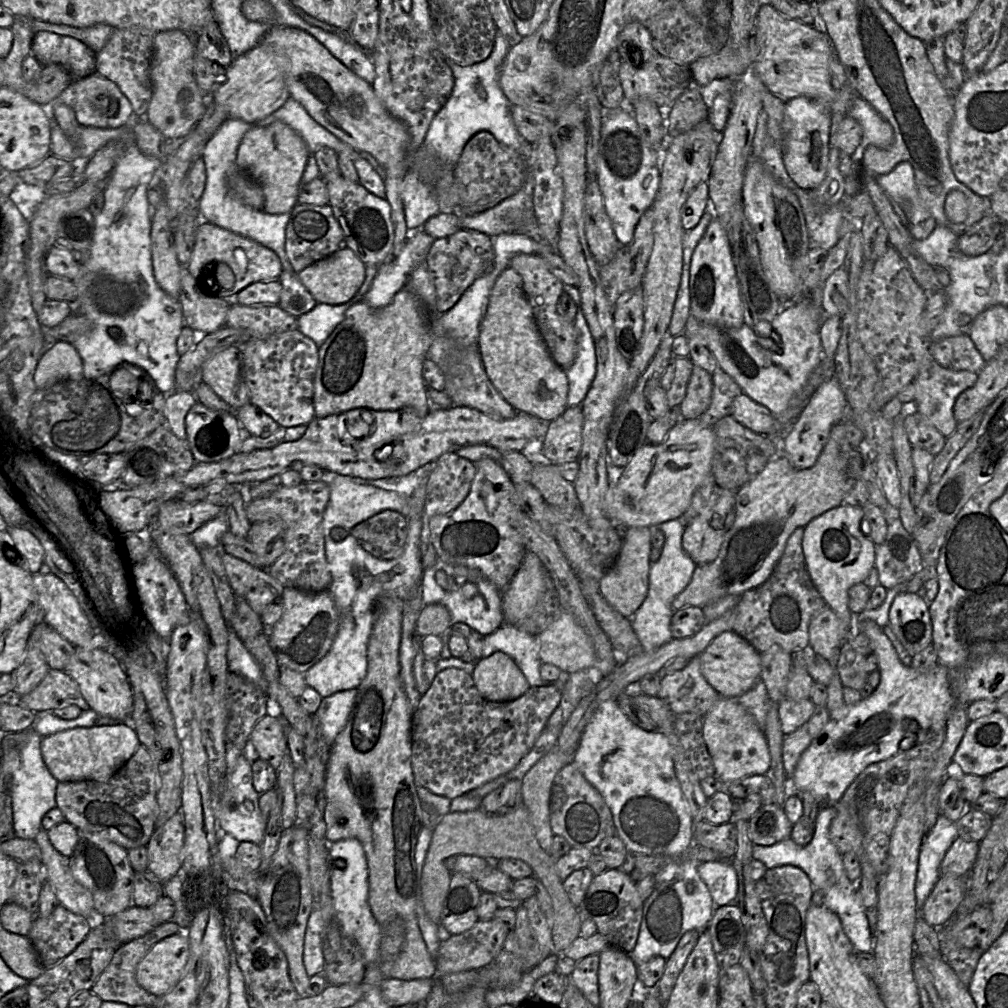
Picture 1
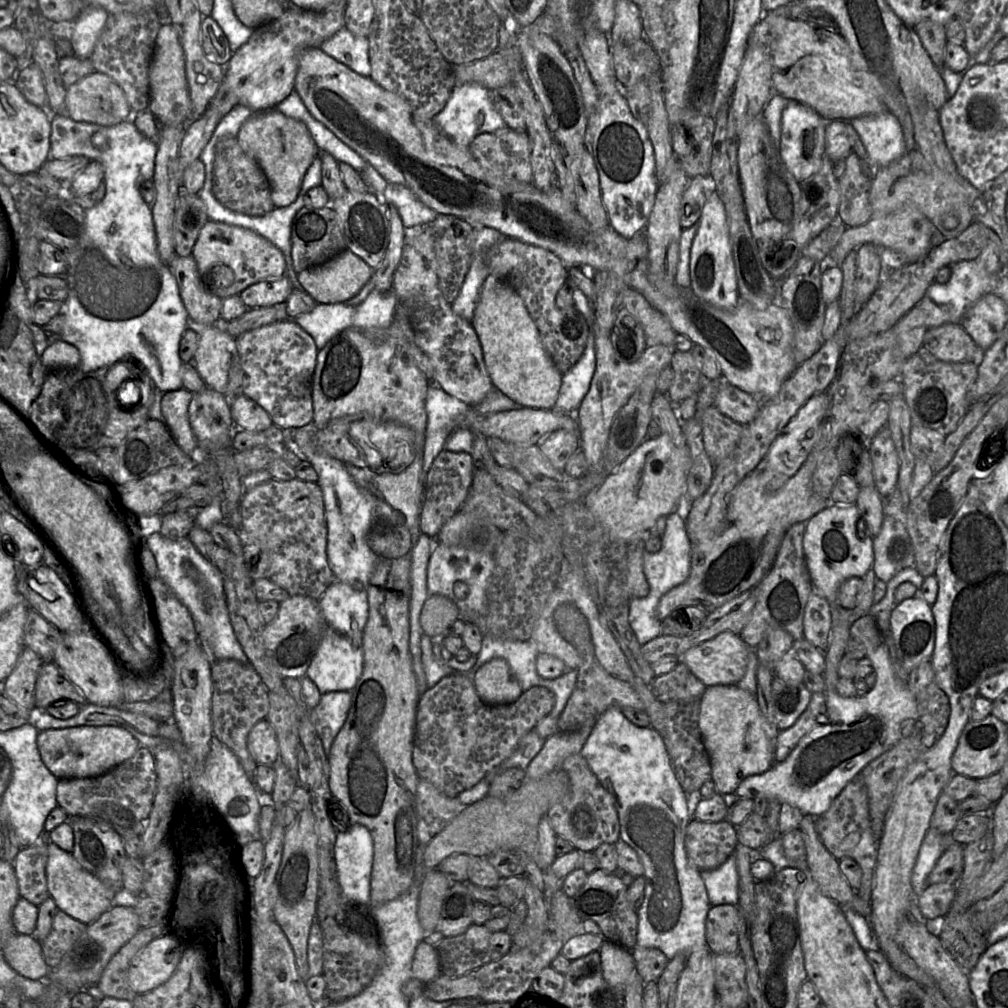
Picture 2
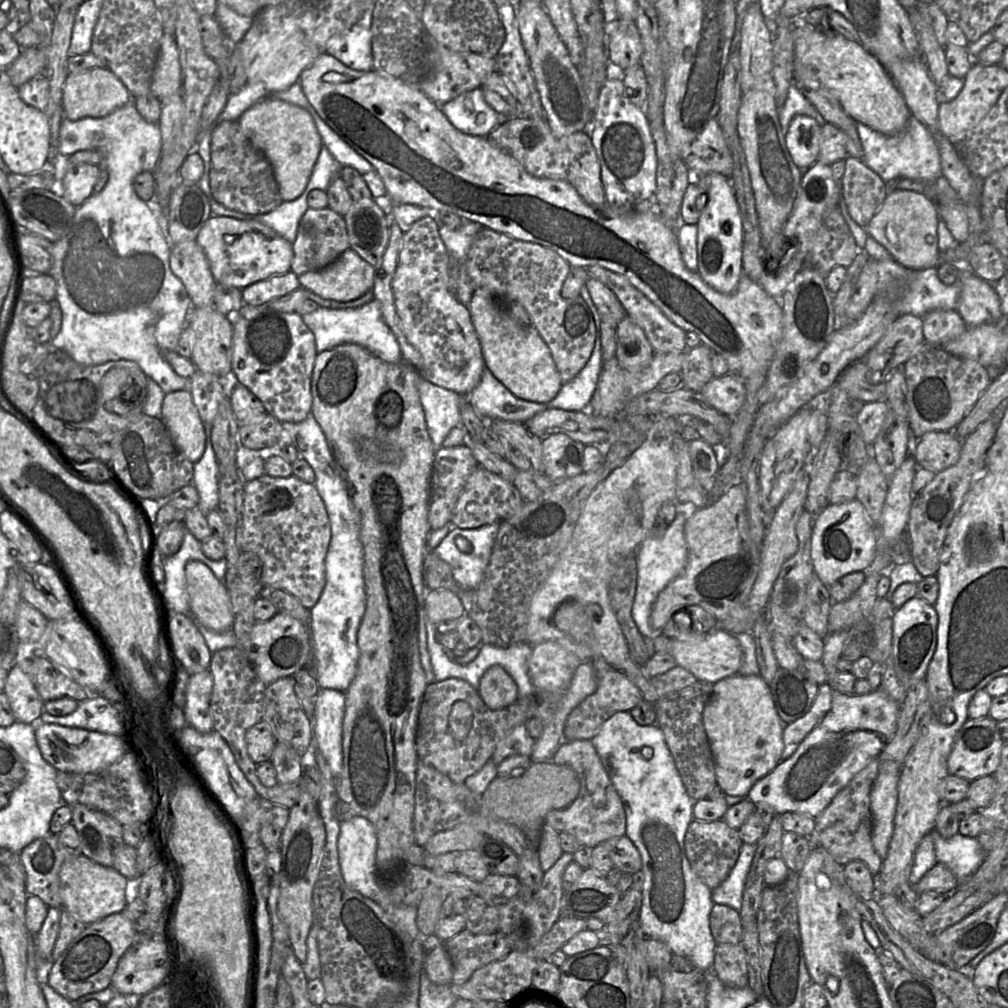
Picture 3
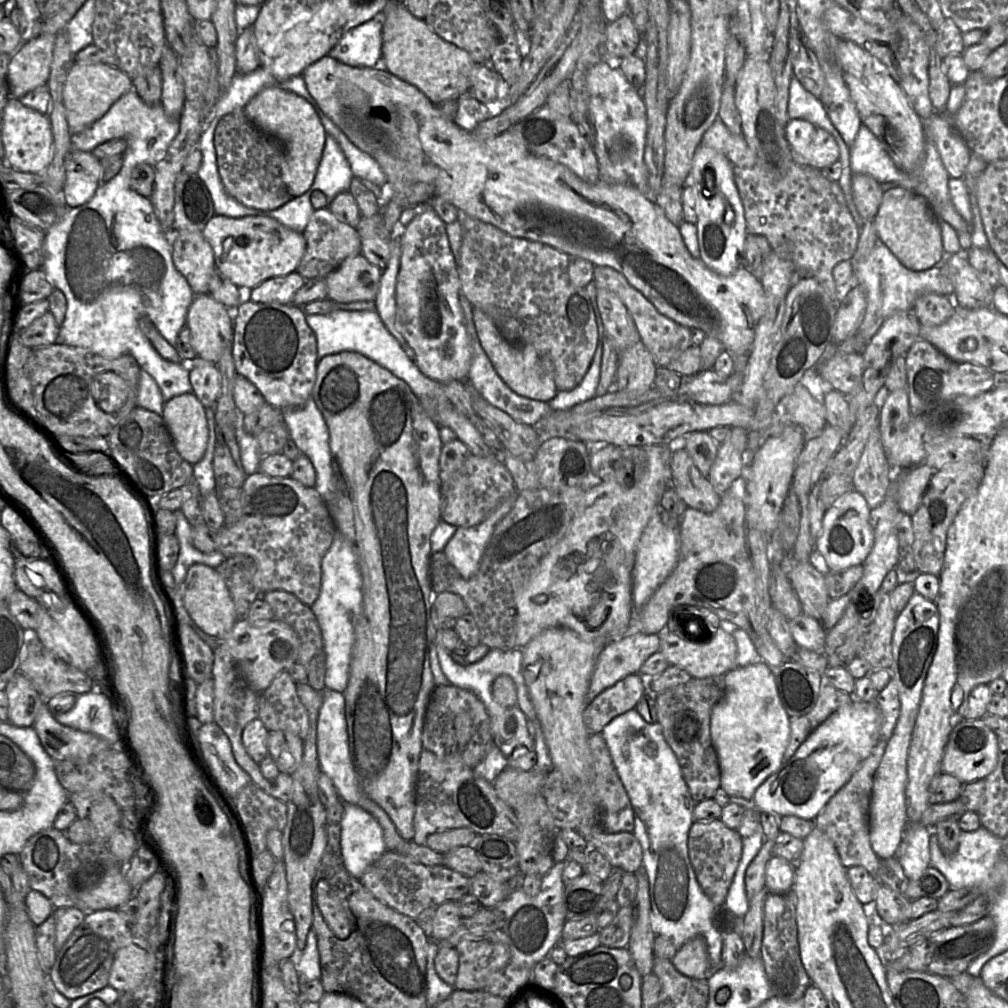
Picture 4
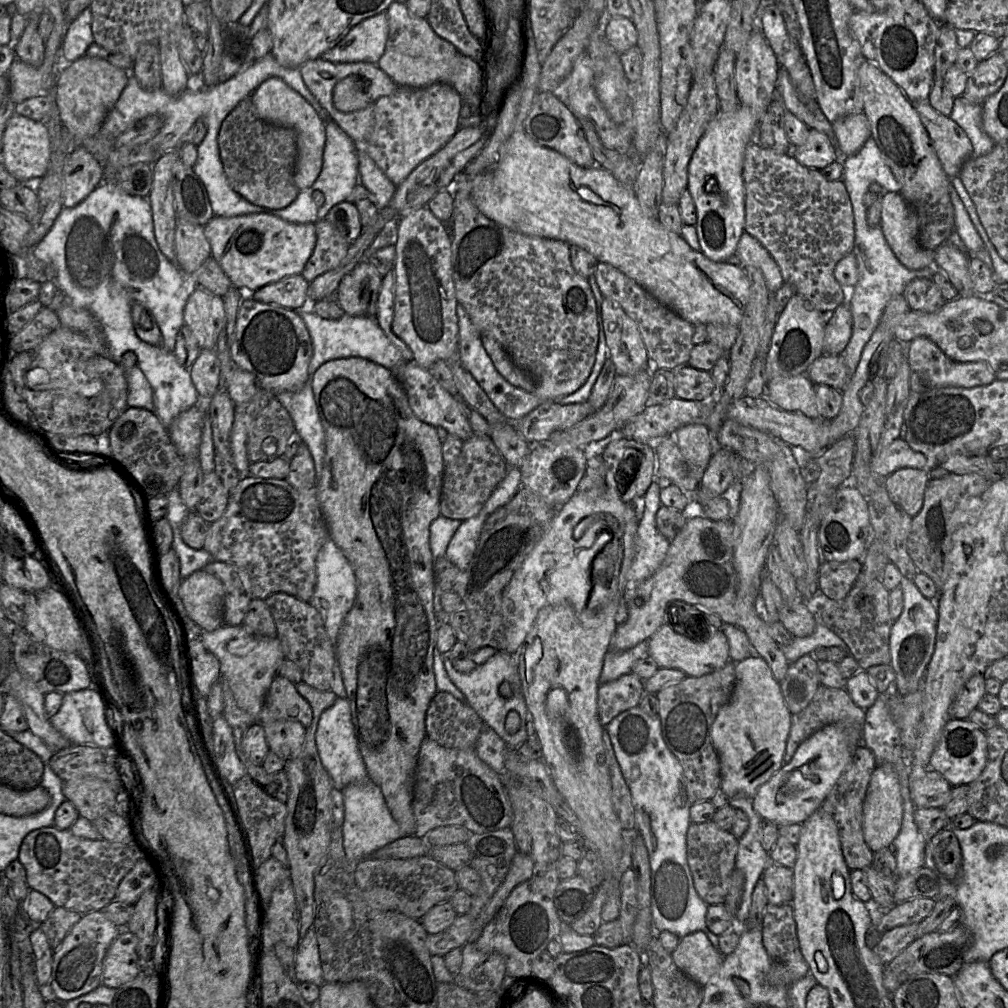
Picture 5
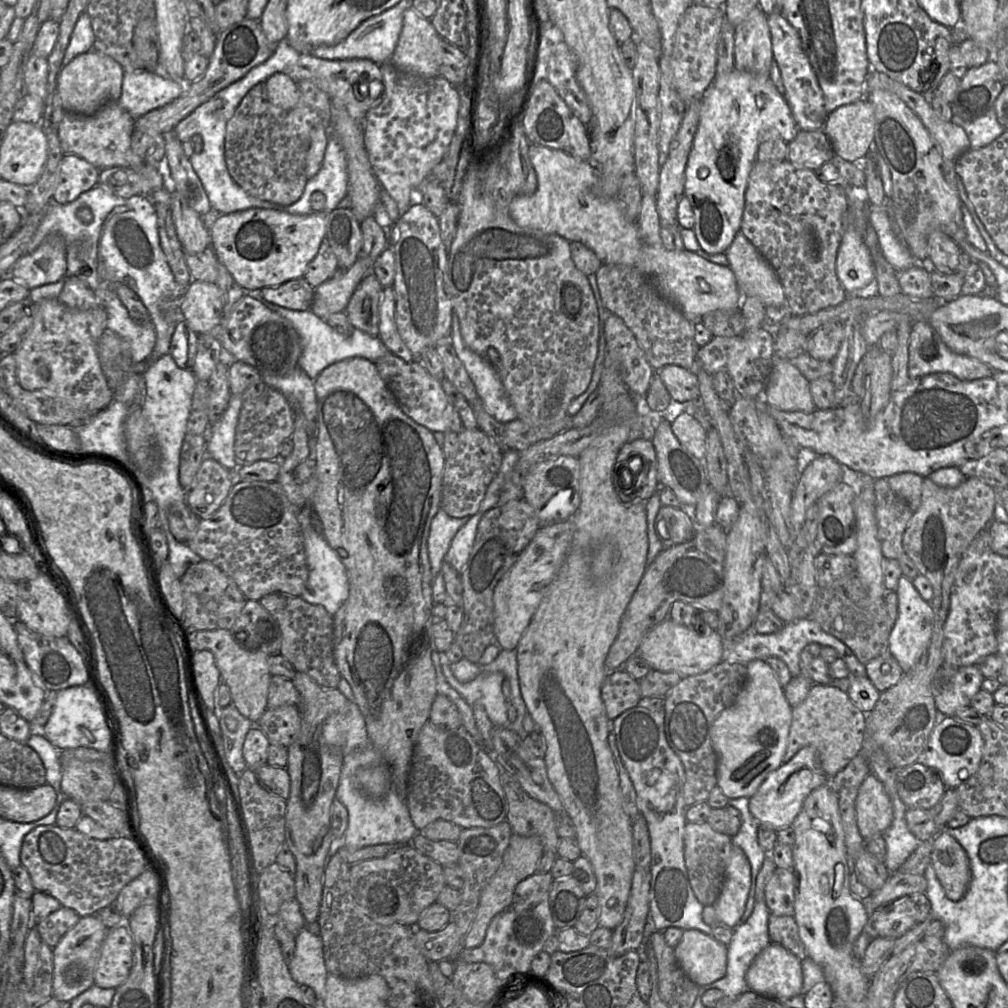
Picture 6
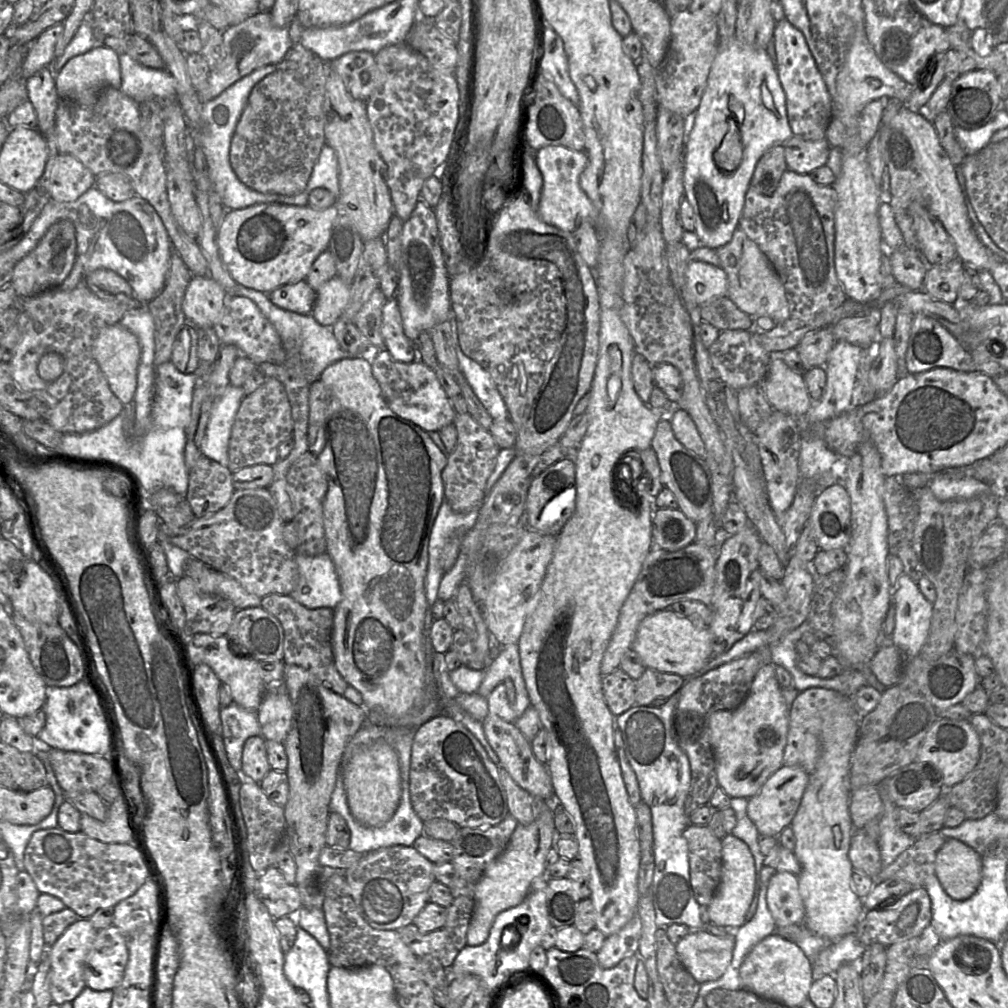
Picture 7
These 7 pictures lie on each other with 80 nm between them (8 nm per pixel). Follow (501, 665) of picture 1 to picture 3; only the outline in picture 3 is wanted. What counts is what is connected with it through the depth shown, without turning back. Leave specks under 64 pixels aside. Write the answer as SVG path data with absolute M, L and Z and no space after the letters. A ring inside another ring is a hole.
M501 666L490 667L482 676L477 691L485 704L492 710L504 709L519 697L517 684Z

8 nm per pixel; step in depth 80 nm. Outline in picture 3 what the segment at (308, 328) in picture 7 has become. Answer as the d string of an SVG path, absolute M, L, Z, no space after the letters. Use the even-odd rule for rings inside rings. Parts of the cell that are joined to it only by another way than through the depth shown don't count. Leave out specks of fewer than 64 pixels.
M376 299L358 308L332 309L320 306L317 310L302 315L302 319L314 334L318 353L344 343L354 343L388 363L399 363L403 360L400 346L385 323L380 303ZM421 376L418 379L417 387L425 413L427 430L435 449L438 450L442 447L442 443L449 432L453 428L461 426L460 408L463 400L468 400L468 396L465 398L464 395L459 395L456 392L437 386Z

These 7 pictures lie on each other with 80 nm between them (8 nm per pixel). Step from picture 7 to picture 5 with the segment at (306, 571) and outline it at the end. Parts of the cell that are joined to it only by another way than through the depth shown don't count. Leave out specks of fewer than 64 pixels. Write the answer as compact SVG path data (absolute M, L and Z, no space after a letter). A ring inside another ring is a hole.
M328 539L318 552L316 572L316 586L309 604L321 614L327 634L335 645L342 622L356 598L355 575L348 560L331 539Z

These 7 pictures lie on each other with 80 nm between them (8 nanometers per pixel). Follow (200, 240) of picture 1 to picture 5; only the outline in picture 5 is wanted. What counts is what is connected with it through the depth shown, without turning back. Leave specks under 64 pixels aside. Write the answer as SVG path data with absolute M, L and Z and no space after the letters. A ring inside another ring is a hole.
M264 213L235 217L214 216L204 226L204 234L211 247L211 256L230 279L232 285L240 290L242 297L251 297L252 291L267 284L289 276L302 274L316 244L314 223L290 223L277 216Z

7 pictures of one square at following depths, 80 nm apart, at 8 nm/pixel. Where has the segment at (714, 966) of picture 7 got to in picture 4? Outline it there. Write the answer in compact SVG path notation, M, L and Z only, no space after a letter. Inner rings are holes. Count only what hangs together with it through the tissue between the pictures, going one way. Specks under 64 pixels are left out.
M697 935L685 942L677 950L671 962L683 975L707 980L711 968L705 938Z

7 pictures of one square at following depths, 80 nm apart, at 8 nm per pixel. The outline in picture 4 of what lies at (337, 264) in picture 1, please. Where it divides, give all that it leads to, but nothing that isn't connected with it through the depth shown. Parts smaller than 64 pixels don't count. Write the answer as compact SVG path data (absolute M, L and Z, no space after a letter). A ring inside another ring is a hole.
M356 254L325 276L328 296L338 303L375 301L382 270Z

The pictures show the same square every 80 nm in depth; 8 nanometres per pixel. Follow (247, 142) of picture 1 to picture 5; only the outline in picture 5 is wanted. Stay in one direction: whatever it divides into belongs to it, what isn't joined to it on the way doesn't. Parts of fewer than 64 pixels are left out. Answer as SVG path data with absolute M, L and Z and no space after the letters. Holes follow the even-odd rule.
M272 77L263 82L251 94L251 100L257 114L262 119L290 128L295 132L297 160L294 171L294 183L299 191L311 187L322 169L326 141L326 123L297 91L288 86L279 77Z

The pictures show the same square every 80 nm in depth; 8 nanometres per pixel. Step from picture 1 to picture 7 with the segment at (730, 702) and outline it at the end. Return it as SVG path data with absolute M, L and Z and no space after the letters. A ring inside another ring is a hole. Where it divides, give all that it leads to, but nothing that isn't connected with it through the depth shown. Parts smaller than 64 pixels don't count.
M766 664L756 673L743 702L733 710L716 711L708 717L718 786L730 798L754 796L764 782L783 765L790 708L782 695L775 664Z

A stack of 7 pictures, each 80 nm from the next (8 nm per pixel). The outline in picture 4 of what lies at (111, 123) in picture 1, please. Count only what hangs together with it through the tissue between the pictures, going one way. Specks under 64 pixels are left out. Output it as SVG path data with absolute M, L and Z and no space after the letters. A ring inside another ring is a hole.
M73 63L63 86L63 104L71 134L83 131L102 118L121 96L132 89L132 80L119 68L100 63Z

